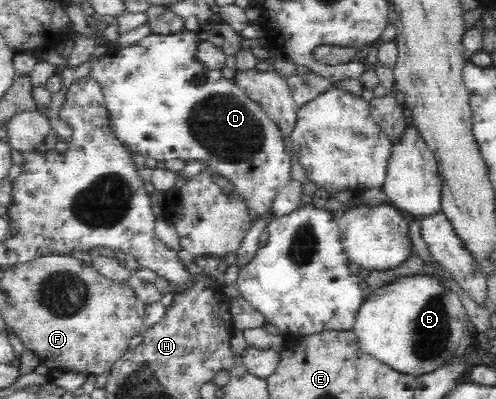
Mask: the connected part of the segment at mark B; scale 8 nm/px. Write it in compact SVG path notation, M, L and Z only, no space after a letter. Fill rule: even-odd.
M436 274L414 275L396 278L384 286L374 286L366 300L358 308L352 332L359 340L360 348L402 374L420 376L446 362L464 336L466 309L456 292L453 292Z

